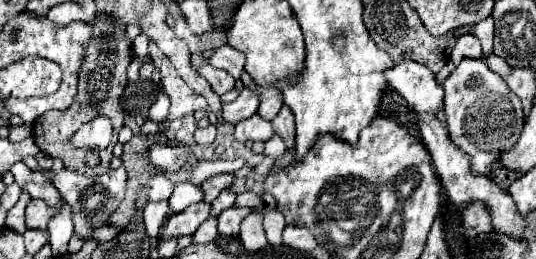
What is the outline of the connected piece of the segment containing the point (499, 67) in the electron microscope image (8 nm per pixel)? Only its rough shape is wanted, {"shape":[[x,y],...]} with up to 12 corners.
{"shape":[[484,57],[502,79],[510,75],[510,65],[502,57]]}

